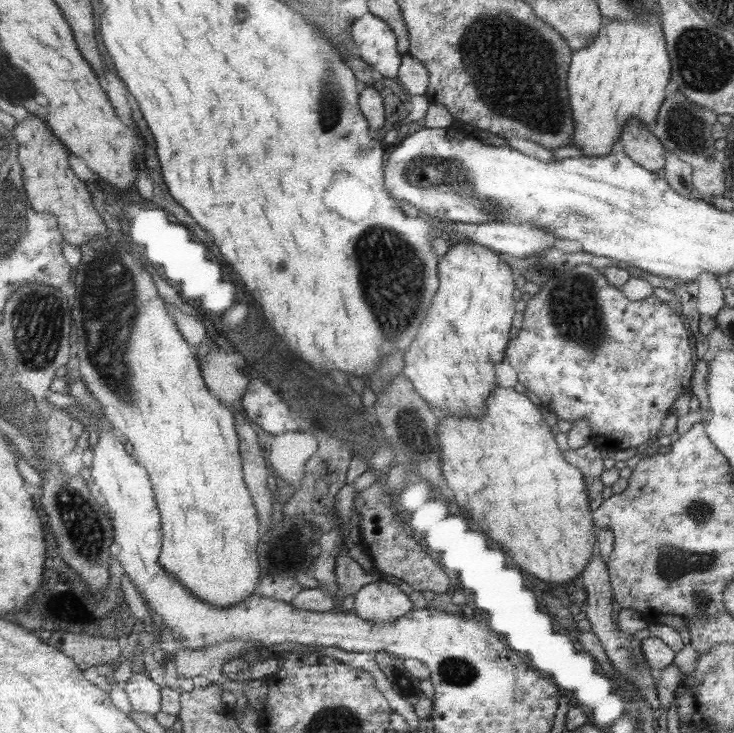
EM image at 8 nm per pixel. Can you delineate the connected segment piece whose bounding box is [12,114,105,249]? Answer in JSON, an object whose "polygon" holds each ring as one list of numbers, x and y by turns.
{"polygon":[[24,114,24,117,12,129,17,140,19,163,24,170,25,193,28,203,37,213,49,213,56,218,56,222,63,235,64,241,77,249,91,241,93,236,105,236,105,224,97,216,91,194,85,188,75,172,71,172,67,162,67,150,49,129,44,119,36,115]]}

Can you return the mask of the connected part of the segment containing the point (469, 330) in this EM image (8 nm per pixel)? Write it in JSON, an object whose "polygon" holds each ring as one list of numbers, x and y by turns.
{"polygon":[[454,239,447,251,439,256,439,280,437,298,433,298,433,310,429,310,429,318,425,318,425,326,421,326,421,334,417,334,417,342,404,353,402,374,412,383,413,389,420,394,434,410,456,418,478,418,487,410,485,401,489,393,497,388,493,364,505,360,511,316,513,316,513,278,505,258,488,247,477,243]]}

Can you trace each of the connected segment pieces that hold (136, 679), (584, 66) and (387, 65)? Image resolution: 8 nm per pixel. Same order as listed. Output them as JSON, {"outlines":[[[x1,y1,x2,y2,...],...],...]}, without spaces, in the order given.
{"outlines":[[[147,670,133,672,123,688,132,710,154,715,160,710,160,686,142,673,148,675]],[[647,13,629,22,603,17,597,37,582,49,572,51,567,87,575,125,570,146,579,147,583,157,611,153,629,119,645,124,655,120,671,74,671,59,658,15]],[[369,14,350,23,350,34,363,62,379,76,393,78,400,68,395,35,381,19]]]}

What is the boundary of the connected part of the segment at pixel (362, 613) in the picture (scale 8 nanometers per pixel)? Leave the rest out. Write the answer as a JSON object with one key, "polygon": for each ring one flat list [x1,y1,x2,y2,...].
{"polygon":[[377,580,361,586,354,594,353,608,357,618,369,623,390,624,411,613,411,602,395,585]]}

